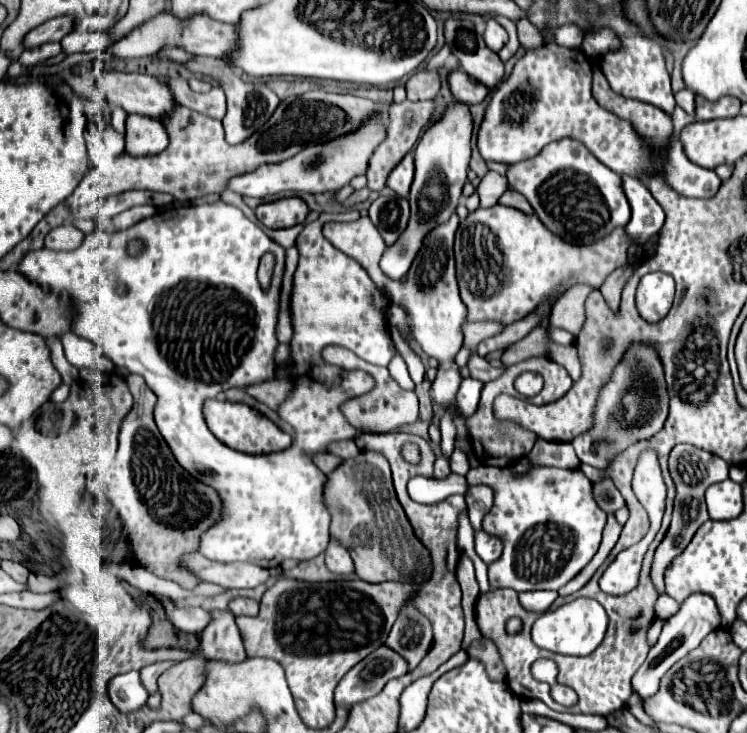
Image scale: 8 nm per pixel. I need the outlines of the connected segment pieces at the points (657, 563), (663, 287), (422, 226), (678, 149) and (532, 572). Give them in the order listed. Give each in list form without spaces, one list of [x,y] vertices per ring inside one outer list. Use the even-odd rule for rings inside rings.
[[[686,447],[682,459],[676,459],[676,467],[670,467],[670,475],[676,483],[676,499],[674,499],[674,515],[672,515],[672,525],[664,537],[664,541],[660,543],[660,547],[656,549],[654,555],[654,565],[652,565],[652,581],[662,587],[664,581],[664,571],[666,567],[674,561],[676,555],[680,555],[688,543],[692,541],[692,537],[696,535],[696,531],[702,527],[702,523],[706,523],[708,517],[708,509],[704,505],[704,493],[710,485],[718,483],[718,481],[726,481],[728,479],[728,463],[720,457],[714,457],[712,453],[704,453],[702,449],[694,449],[694,447]],[[686,459],[686,461],[684,461]],[[686,463],[688,469],[682,469]],[[680,467],[680,469],[678,469]]]
[[[658,272],[645,275],[636,291],[636,305],[646,321],[660,321],[672,307],[674,281],[668,275]],[[654,309],[654,311],[650,311]]]
[[[454,103],[446,109],[444,117],[434,123],[418,141],[416,145],[416,175],[414,183],[410,187],[410,221],[400,239],[394,245],[388,245],[382,259],[380,269],[392,277],[400,279],[406,275],[408,267],[412,265],[416,253],[422,247],[424,237],[428,231],[432,231],[436,225],[442,225],[448,221],[448,217],[456,211],[458,199],[462,195],[462,185],[466,181],[468,163],[470,163],[470,137],[472,137],[472,117],[466,105]]]
[[[678,137],[672,139],[668,155],[664,157],[662,173],[668,173],[668,185],[686,197],[712,197],[722,183],[714,171],[688,161]]]
[[[474,467],[468,471],[466,479],[476,479],[476,483],[484,483],[494,489],[494,507],[484,517],[484,531],[500,537],[504,553],[488,567],[492,589],[510,587],[518,593],[536,589],[558,591],[596,555],[602,541],[602,531],[606,527],[606,513],[592,499],[592,481],[580,469],[536,469],[516,479],[506,467]]]

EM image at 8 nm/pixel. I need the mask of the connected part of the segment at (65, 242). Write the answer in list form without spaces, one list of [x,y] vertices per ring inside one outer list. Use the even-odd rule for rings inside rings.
[[[64,223],[46,235],[44,247],[52,251],[72,251],[82,245],[84,237],[86,235],[80,229],[76,229],[72,223]]]

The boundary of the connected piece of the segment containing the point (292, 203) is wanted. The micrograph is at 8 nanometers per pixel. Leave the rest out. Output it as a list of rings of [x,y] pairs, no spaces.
[[[284,197],[272,203],[262,203],[256,207],[256,217],[272,229],[282,227],[294,227],[298,223],[304,223],[308,215],[308,205],[300,197]]]

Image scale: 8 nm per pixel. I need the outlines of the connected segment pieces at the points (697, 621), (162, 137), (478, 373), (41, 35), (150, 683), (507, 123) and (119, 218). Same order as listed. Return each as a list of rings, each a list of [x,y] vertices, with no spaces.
[[[694,593],[692,597],[688,597],[680,611],[676,615],[672,615],[670,619],[666,619],[664,623],[664,629],[656,641],[656,645],[650,649],[646,661],[640,665],[640,669],[634,673],[632,677],[632,689],[636,691],[636,695],[640,697],[640,701],[644,703],[648,697],[656,695],[658,689],[660,689],[660,679],[664,677],[664,673],[676,663],[680,661],[682,657],[686,657],[690,651],[694,651],[700,641],[716,631],[720,627],[720,615],[718,615],[718,609],[716,609],[716,603],[712,597],[704,595],[704,593]]]
[[[128,115],[126,119],[126,153],[134,157],[156,155],[168,147],[168,133],[162,121],[152,117]]]
[[[472,355],[472,357],[470,357],[468,367],[470,367],[470,375],[472,375],[474,379],[482,381],[482,383],[494,381],[496,377],[500,377],[500,375],[508,369],[508,365],[502,365],[502,367],[492,367],[492,365],[488,365],[488,361],[486,361],[486,359],[476,357],[476,355]]]
[[[72,15],[50,19],[50,21],[38,25],[36,29],[30,29],[24,35],[22,45],[24,45],[24,49],[32,49],[32,47],[38,47],[38,45],[48,43],[48,41],[60,41],[64,35],[68,35],[72,31],[72,27],[74,27]]]
[[[160,661],[160,663],[154,663],[154,665],[148,665],[148,667],[140,669],[140,677],[142,677],[142,683],[144,683],[144,687],[148,689],[148,693],[154,693],[154,691],[158,689],[156,679],[158,679],[160,673],[162,673],[164,669],[168,669],[170,665],[174,665],[174,663],[172,663],[172,661]]]
[[[542,45],[536,51],[528,51],[514,67],[514,71],[508,75],[508,79],[494,91],[484,119],[478,129],[478,149],[484,161],[498,161],[498,163],[520,163],[524,159],[536,157],[548,143],[556,139],[574,139],[588,147],[590,153],[596,155],[598,161],[602,161],[606,167],[616,171],[618,175],[628,173],[634,177],[644,175],[646,171],[654,171],[656,163],[654,157],[648,155],[648,149],[642,145],[642,139],[636,137],[636,131],[632,125],[608,109],[602,109],[598,103],[594,103],[594,97],[590,93],[592,83],[592,65],[588,65],[588,59],[578,49],[566,49],[560,45]]]
[[[138,205],[138,207],[126,209],[124,213],[116,215],[116,217],[114,217],[114,225],[116,225],[116,229],[128,229],[128,227],[136,225],[136,223],[142,221],[142,219],[152,217],[154,213],[156,213],[156,209],[152,209],[152,205]]]

